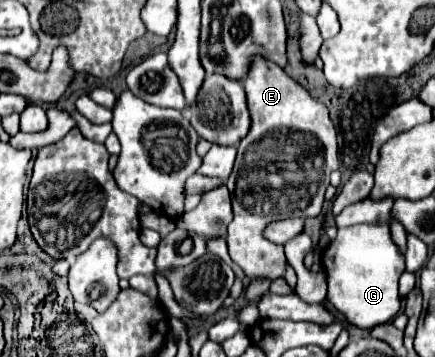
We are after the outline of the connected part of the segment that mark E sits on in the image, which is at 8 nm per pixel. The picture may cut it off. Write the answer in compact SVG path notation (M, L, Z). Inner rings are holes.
M252 57L244 89L252 113L252 127L238 145L234 171L226 181L234 207L226 241L232 261L242 267L248 277L278 279L284 275L286 267L284 247L266 241L262 229L280 219L320 215L330 173L338 169L336 129L328 117L326 105L312 99L282 67L264 61L264 57Z

